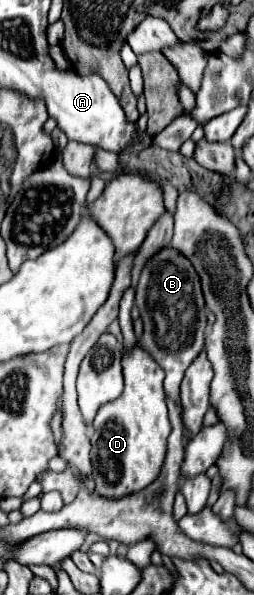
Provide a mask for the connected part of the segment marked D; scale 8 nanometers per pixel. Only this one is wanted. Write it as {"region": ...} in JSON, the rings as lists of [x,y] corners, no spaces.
{"region":[[[139,343],[133,349],[123,351],[123,377],[125,377],[125,391],[115,401],[105,403],[93,421],[93,437],[91,437],[91,463],[93,463],[93,481],[95,491],[105,497],[123,497],[127,493],[145,489],[157,475],[163,465],[165,449],[167,449],[167,437],[171,431],[169,419],[167,419],[167,403],[165,403],[165,391],[163,391],[163,369]]]}

